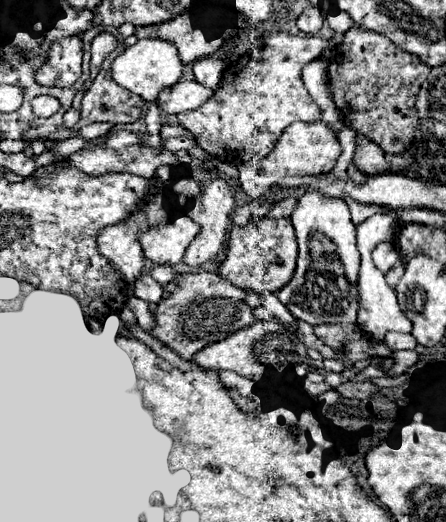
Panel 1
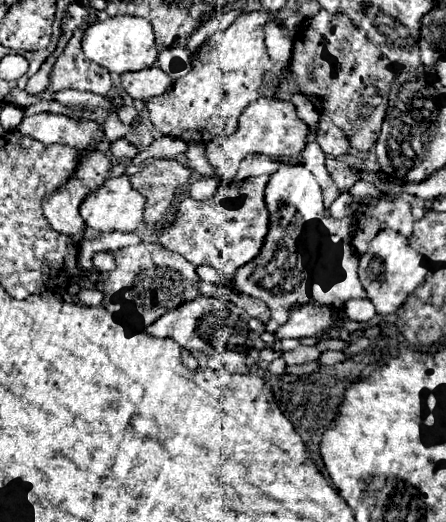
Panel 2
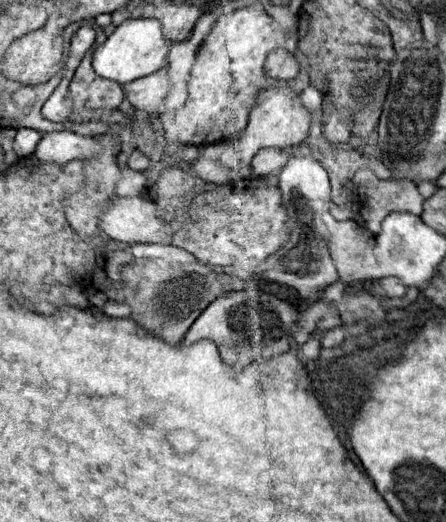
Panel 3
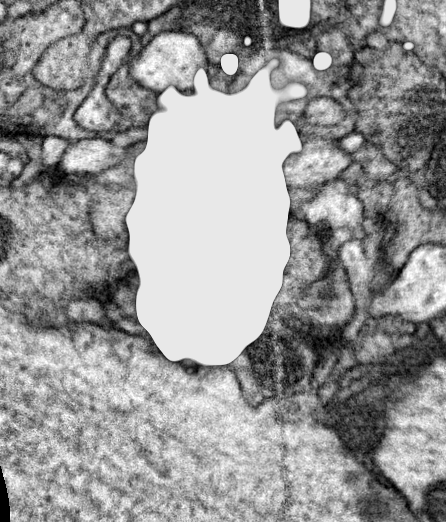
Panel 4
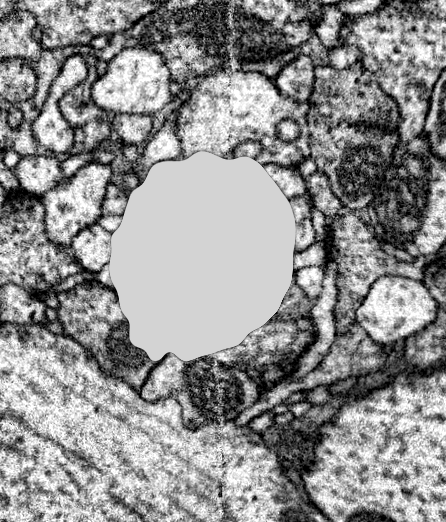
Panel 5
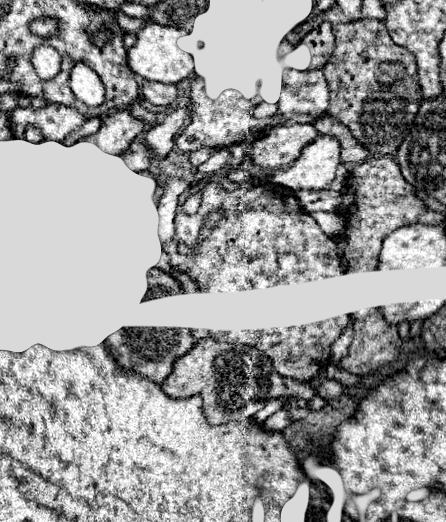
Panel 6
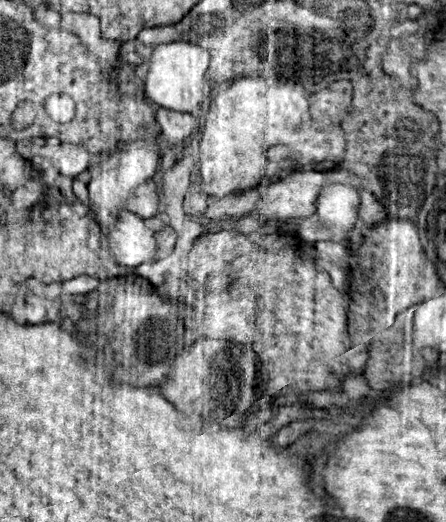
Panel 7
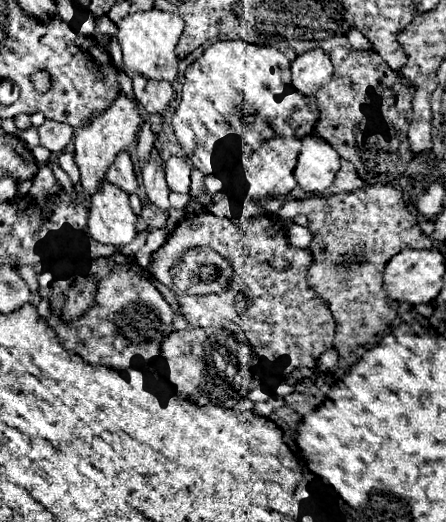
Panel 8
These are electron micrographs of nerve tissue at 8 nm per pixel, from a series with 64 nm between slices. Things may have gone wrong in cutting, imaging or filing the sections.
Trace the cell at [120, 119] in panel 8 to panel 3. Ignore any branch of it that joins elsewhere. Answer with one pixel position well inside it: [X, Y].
[101, 171]

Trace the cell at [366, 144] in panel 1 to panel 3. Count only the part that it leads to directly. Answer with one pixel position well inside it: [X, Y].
[335, 130]

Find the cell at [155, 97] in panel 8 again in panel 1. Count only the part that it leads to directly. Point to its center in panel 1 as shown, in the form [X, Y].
[186, 96]

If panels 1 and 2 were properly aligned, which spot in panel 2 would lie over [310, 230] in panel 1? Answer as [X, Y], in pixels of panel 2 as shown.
[282, 206]

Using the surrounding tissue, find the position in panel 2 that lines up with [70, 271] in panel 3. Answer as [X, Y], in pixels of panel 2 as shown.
[41, 258]

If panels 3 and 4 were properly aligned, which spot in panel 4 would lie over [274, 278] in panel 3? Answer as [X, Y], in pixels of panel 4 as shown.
[297, 313]

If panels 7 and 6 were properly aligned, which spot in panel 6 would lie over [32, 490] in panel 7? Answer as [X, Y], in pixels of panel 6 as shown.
[46, 502]

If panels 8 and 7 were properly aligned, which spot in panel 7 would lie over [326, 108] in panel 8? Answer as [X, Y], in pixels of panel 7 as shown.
[347, 143]

